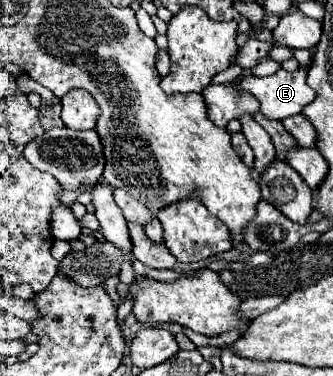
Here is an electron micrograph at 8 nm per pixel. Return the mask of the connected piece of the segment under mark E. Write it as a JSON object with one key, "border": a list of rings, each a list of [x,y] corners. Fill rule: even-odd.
{"border":[[[301,66],[297,72],[277,70],[271,76],[245,76],[239,82],[241,92],[247,92],[259,100],[259,112],[269,120],[283,120],[287,116],[299,114],[311,98],[315,98],[315,90],[309,88],[307,66]]]}

